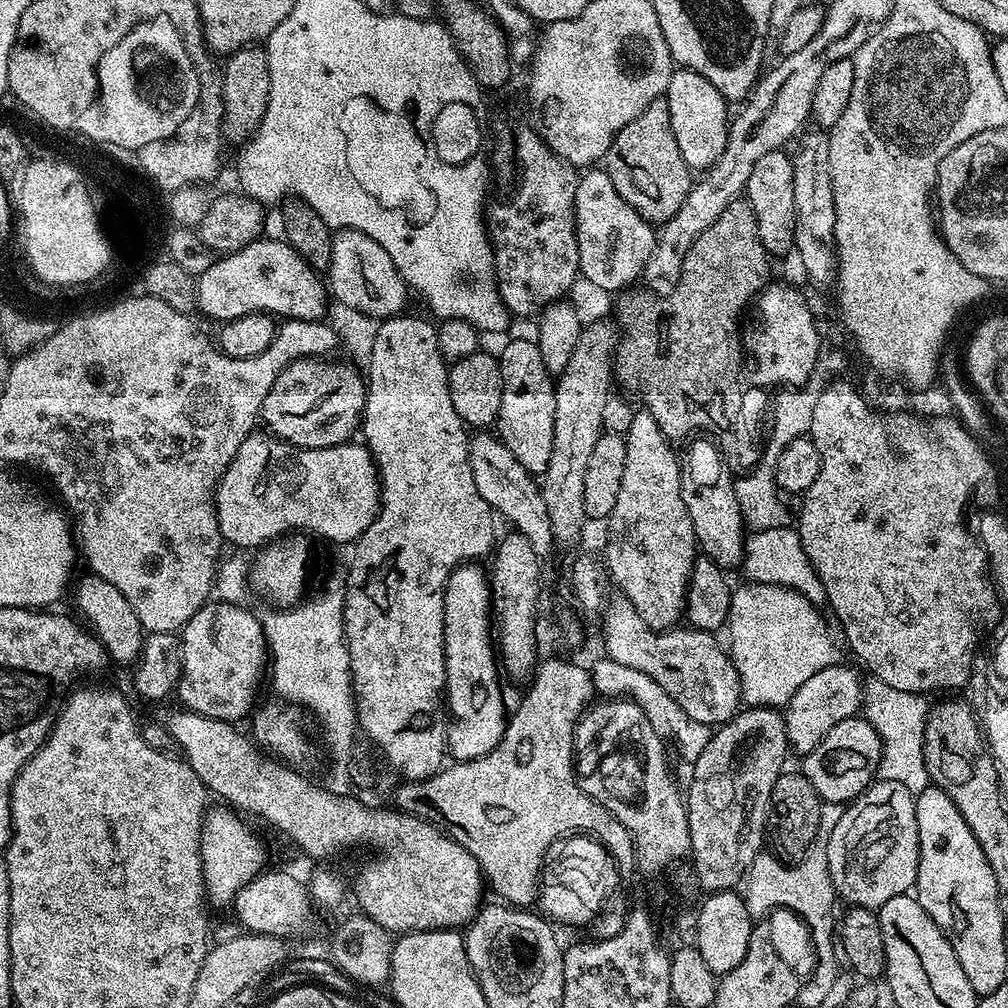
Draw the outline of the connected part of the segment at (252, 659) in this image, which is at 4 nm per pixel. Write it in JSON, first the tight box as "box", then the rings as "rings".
{"box":[175,602,266,722],"rings":[[[209,602],[184,624],[178,636],[180,681],[176,683],[175,695],[180,696],[187,711],[229,722],[240,722],[253,711],[260,679],[266,676],[266,641],[257,613],[246,609]]]}

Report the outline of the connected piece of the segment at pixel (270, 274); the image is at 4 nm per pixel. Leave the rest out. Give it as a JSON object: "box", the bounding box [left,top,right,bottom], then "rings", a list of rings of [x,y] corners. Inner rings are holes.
{"box":[196,240,330,322],"rings":[[[251,240],[242,250],[213,259],[212,265],[196,280],[196,306],[215,322],[227,322],[242,318],[251,312],[267,312],[276,318],[290,320],[320,320],[330,305],[330,296],[326,284],[318,277],[317,269],[312,268],[298,255],[287,240]]]}

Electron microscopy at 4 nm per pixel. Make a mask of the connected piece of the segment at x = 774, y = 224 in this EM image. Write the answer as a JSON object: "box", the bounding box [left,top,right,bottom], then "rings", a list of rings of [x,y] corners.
{"box":[746,150,796,257],"rings":[[[779,150],[768,153],[758,159],[754,170],[750,173],[746,189],[748,205],[754,210],[754,218],[758,222],[758,238],[767,250],[769,257],[784,256],[793,251],[796,242],[796,211],[794,210],[794,166],[791,155],[787,151]]]}

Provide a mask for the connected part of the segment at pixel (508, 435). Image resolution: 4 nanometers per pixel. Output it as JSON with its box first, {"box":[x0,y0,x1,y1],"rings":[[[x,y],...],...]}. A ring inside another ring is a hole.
{"box":[495,339,556,474],"rings":[[[535,339],[512,340],[501,352],[500,377],[502,378],[502,402],[496,415],[495,431],[506,449],[514,454],[514,458],[531,474],[542,474],[550,462],[550,450],[554,446],[554,394],[556,386],[553,377],[542,366],[542,354],[538,350]]]}

